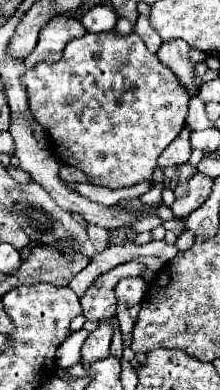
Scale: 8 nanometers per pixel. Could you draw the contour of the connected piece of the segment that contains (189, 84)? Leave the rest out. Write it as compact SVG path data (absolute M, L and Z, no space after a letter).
M170 40L170 42L162 42L160 50L156 52L160 62L164 66L168 66L182 88L194 88L196 92L200 92L200 84L196 82L196 76L194 76L194 62L190 60L190 46L184 42L184 40Z

